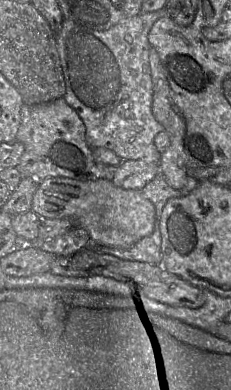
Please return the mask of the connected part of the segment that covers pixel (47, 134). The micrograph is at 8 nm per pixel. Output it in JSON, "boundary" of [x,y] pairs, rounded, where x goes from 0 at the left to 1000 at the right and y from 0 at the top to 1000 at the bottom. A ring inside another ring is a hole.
{"boundary":[[[273,249],[152,269],[100,267],[69,359],[104,374],[100,397],[74,426],[95,451],[130,451],[173,467],[212,454],[481,462],[494,449],[489,428],[429,421],[407,410],[403,379],[372,362],[368,321]]]}

